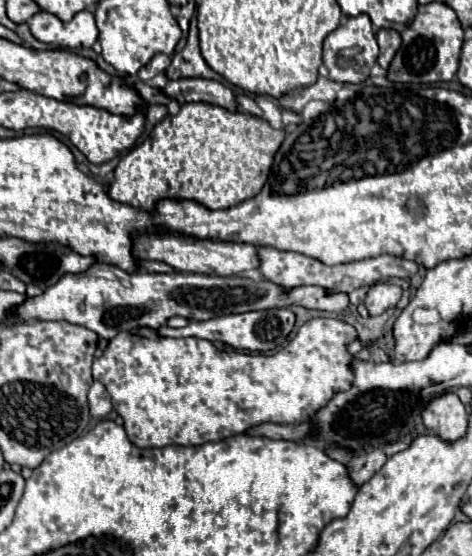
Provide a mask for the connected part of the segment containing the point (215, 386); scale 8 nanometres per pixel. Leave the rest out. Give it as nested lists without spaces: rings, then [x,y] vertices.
[[[312,318],[308,320],[298,334],[294,336],[294,340],[282,348],[276,354],[248,353],[244,351],[233,350],[231,352],[220,352],[212,342],[208,340],[200,340],[200,338],[164,338],[160,336],[156,330],[152,328],[136,328],[130,332],[120,332],[118,336],[114,336],[108,344],[108,348],[104,350],[104,354],[100,358],[94,360],[92,366],[92,374],[94,380],[102,382],[108,390],[108,394],[112,396],[112,406],[114,410],[124,418],[124,430],[130,438],[132,444],[136,444],[138,448],[162,448],[162,446],[170,446],[170,444],[180,444],[180,446],[198,446],[198,444],[206,444],[206,442],[214,442],[214,440],[224,440],[236,434],[246,432],[246,428],[260,424],[260,422],[276,422],[276,424],[294,424],[294,422],[302,422],[306,420],[306,416],[312,416],[318,408],[322,408],[326,404],[326,400],[330,400],[330,396],[334,396],[334,392],[346,390],[350,388],[350,380],[352,380],[352,372],[348,368],[352,356],[346,352],[346,344],[356,340],[356,330],[342,322],[342,320],[334,320],[334,318]]]

